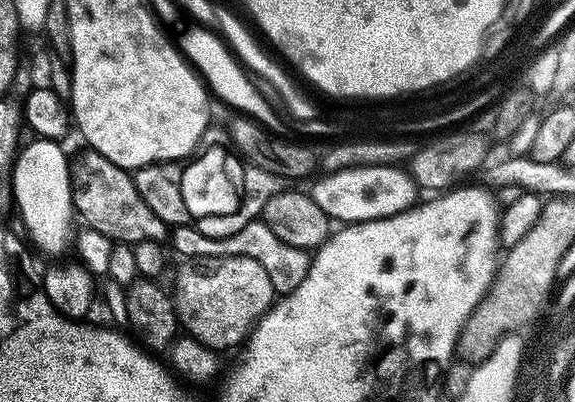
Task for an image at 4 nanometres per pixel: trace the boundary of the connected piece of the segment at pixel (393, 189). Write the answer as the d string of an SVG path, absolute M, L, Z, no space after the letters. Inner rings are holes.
M391 164L348 168L330 172L320 177L311 187L314 202L329 215L330 221L346 224L362 224L368 220L382 220L400 212L406 212L419 200L419 189L404 167Z

